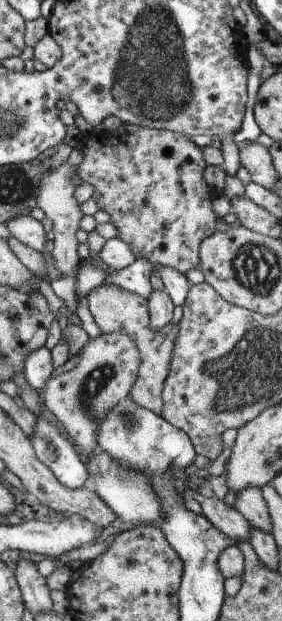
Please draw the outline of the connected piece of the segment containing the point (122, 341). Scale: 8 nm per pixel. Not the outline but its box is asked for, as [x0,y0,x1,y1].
[41,332,140,456]

